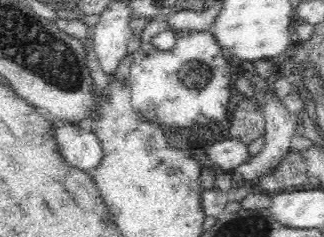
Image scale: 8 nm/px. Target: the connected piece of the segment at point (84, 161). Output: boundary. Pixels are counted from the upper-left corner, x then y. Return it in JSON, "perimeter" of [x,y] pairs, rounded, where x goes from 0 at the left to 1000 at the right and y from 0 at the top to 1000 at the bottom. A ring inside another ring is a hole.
{"perimeter":[[[160,511],[176,612],[185,616],[188,650],[213,700],[228,700],[265,730],[293,726],[293,709],[318,675],[318,612],[312,586],[262,540],[231,540],[228,527],[204,523],[204,540]]]}

